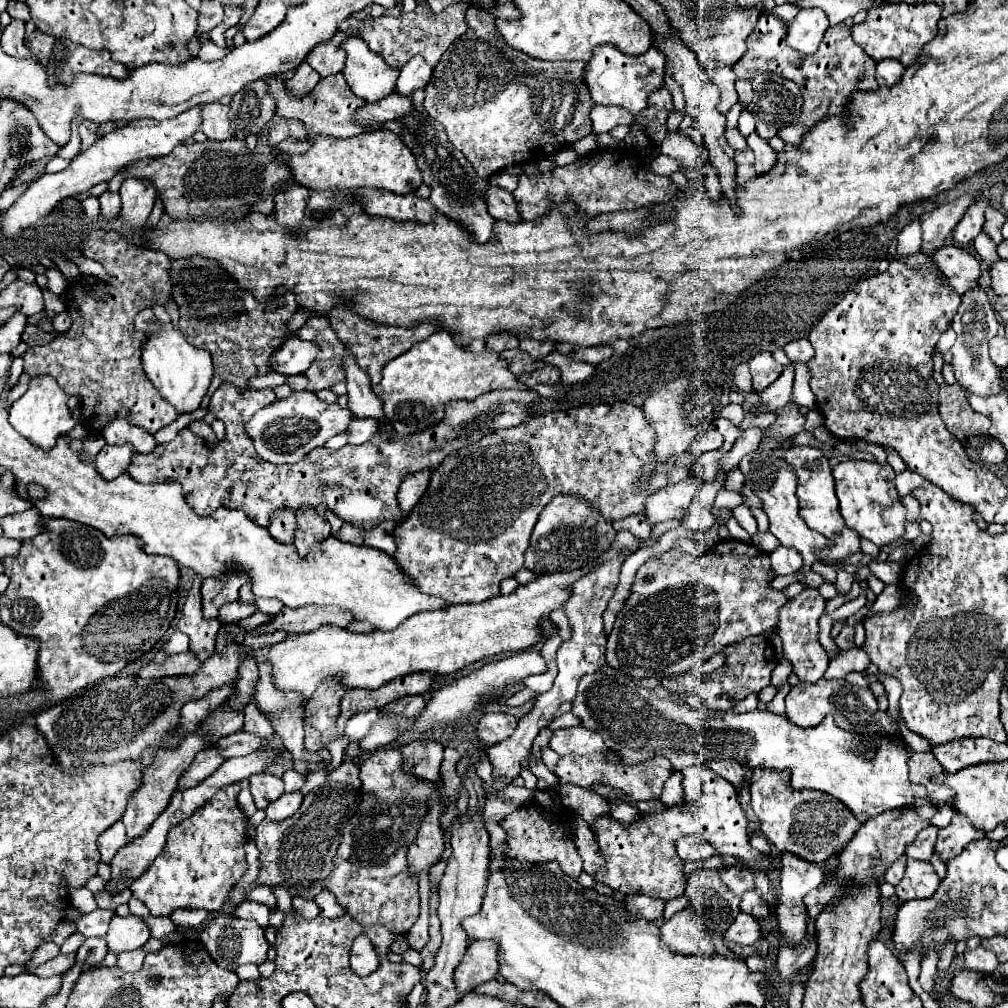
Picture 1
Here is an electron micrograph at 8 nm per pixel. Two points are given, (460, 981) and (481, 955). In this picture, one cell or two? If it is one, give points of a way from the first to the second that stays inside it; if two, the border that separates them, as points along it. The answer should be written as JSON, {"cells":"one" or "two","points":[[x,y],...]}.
{"cells":"one","points":[[469,967]]}

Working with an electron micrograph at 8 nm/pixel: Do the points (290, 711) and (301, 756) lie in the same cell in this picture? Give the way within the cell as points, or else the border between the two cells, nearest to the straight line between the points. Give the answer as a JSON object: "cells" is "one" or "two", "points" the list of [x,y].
{"cells":"one","points":[[297,750]]}

